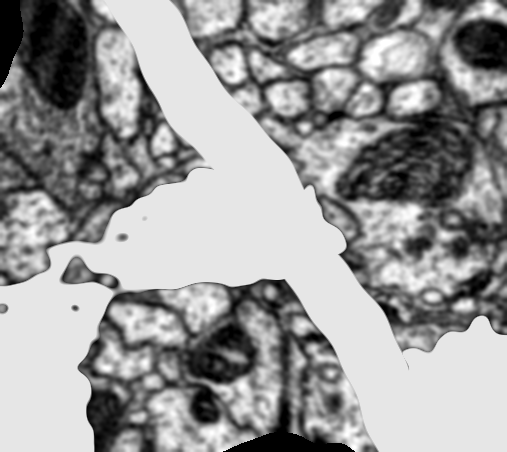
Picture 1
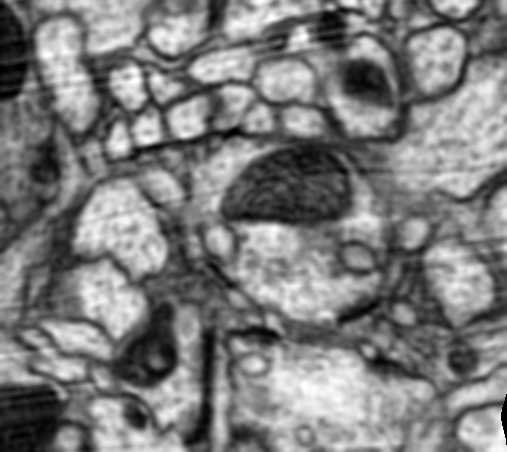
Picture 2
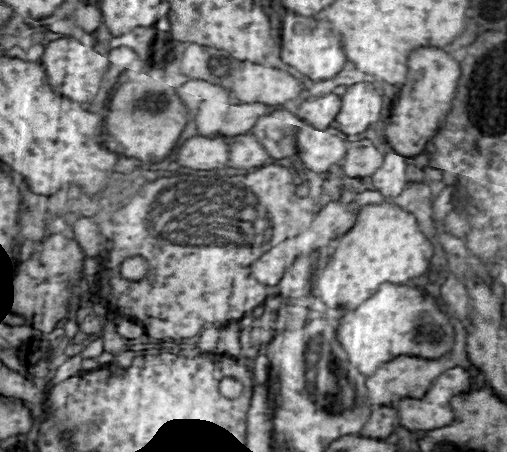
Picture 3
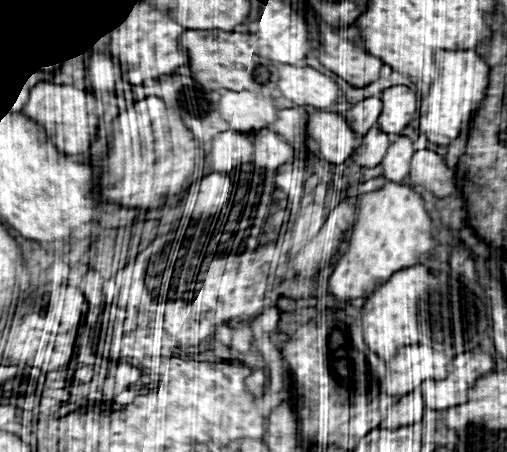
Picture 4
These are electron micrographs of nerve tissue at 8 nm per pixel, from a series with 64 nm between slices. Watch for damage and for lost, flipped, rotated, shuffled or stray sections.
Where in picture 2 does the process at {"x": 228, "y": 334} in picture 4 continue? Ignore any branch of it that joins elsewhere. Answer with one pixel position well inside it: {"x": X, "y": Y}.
{"x": 271, "y": 322}

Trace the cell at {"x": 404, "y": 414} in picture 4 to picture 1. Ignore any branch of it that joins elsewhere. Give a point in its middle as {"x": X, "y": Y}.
{"x": 166, "y": 363}

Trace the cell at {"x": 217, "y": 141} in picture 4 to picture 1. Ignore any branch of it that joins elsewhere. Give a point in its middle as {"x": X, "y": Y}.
{"x": 393, "y": 56}

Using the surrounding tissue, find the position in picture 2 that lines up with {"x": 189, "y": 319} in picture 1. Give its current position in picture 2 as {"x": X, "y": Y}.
{"x": 110, "y": 331}

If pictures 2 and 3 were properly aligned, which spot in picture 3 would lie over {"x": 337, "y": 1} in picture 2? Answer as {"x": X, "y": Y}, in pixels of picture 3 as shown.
{"x": 158, "y": 18}

